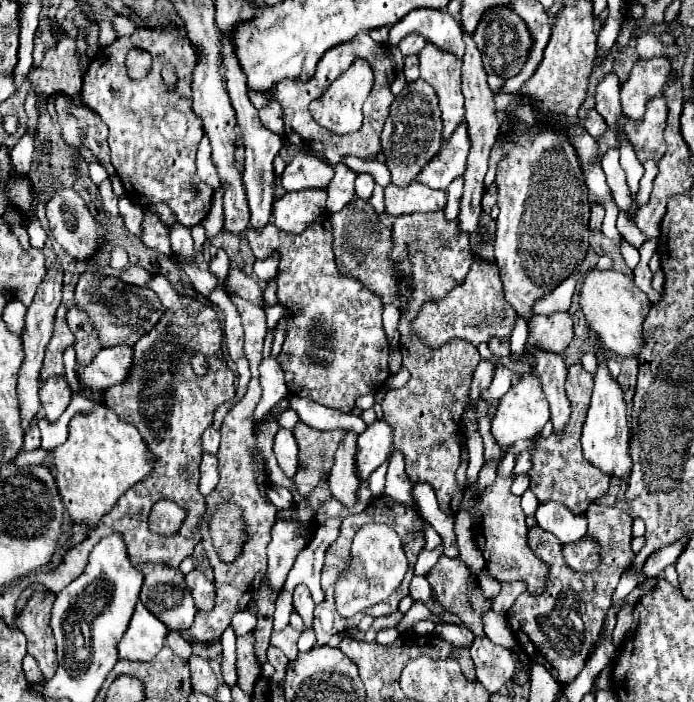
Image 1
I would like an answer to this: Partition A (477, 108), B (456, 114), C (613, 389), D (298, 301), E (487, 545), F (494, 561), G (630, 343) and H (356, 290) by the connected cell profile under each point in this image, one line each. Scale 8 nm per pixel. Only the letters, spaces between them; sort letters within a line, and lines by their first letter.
A
B
C
D H
E F
G

